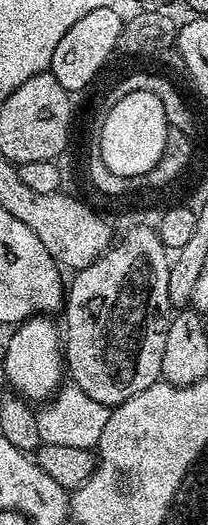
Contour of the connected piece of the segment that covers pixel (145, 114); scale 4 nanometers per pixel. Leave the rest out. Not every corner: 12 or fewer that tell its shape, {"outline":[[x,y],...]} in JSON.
{"outline":[[124,94],[99,134],[105,165],[144,177],[171,127],[156,94]]}

